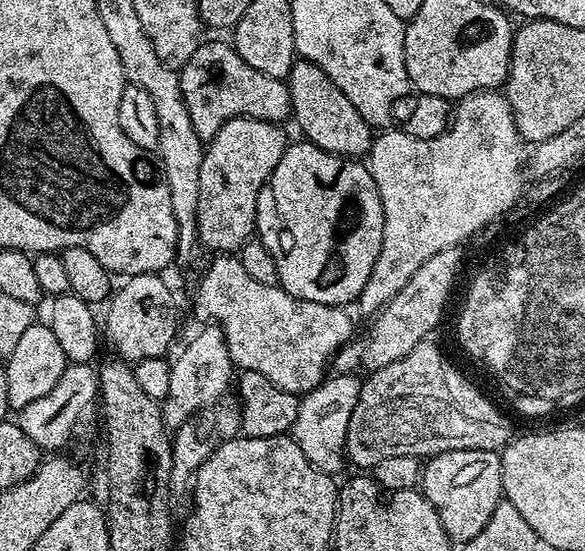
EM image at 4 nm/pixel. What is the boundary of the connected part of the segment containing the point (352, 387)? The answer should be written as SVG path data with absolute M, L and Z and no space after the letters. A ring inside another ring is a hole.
M335 374L324 379L312 392L302 393L297 422L291 427L290 435L301 446L301 454L309 458L311 465L328 474L336 474L348 463L347 435L349 418L357 406L357 398L363 389L363 380L355 374Z

